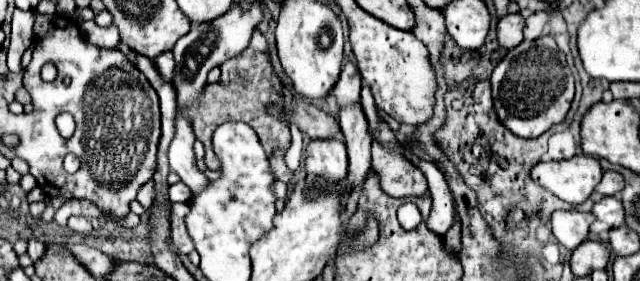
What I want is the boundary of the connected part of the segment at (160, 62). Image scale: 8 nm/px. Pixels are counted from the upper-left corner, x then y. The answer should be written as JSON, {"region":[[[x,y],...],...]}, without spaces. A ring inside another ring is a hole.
{"region":[[[168,50],[168,52],[164,52],[164,54],[160,54],[156,60],[156,66],[158,66],[158,70],[160,70],[160,74],[162,74],[162,78],[172,78],[172,72],[174,72],[174,58],[172,58],[172,52]]]}

